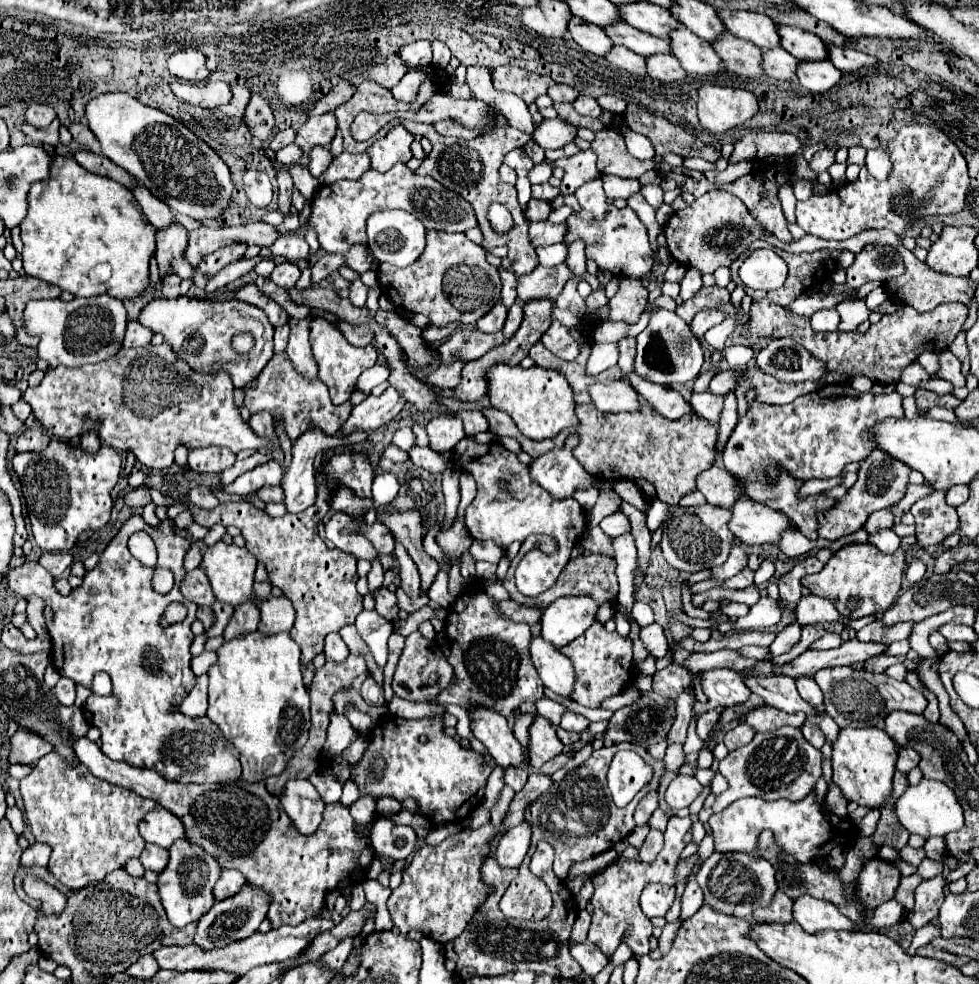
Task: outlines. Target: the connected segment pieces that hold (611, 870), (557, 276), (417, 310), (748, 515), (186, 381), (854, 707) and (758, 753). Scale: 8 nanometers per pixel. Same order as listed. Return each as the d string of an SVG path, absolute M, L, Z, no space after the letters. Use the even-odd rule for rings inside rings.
M671 816L663 832L665 846L655 858L655 862L645 864L639 860L617 858L615 864L607 866L603 872L593 876L595 894L593 894L593 916L589 928L589 940L595 942L607 956L611 956L623 940L627 940L627 944L631 946L635 954L649 954L649 938L651 938L653 926L639 906L639 894L649 882L675 882L677 880L675 866L677 866L681 850L685 848L683 836L689 832L689 828L691 828L689 818Z
M557 264L553 268L545 268L545 266L537 266L533 272L519 276L519 286L517 286L517 294L519 300L535 300L535 298L553 298L563 290L563 284L573 278L573 272L567 268L567 264Z
M429 230L427 232L427 244L423 254L407 268L397 268L393 264L379 264L377 268L379 274L379 286L381 292L399 308L405 308L413 314L425 314L431 318L435 326L445 326L449 322L463 322L463 324L475 324L481 316L485 316L497 302L499 302L499 272L495 266L491 266L485 260L485 250L479 244L473 244L465 234L455 232L439 232L439 230Z
M737 500L731 508L729 530L743 544L777 544L781 532L791 528L791 522L765 504L755 500Z
M167 342L161 346L121 348L117 356L81 368L49 368L37 388L23 392L23 400L33 406L33 416L43 424L45 432L61 440L81 436L101 418L101 440L117 452L133 452L137 462L151 470L169 468L173 464L173 452L181 442L187 448L205 448L209 444L227 446L231 452L271 446L269 438L257 436L241 420L233 402L233 382L227 372L195 372L175 356ZM131 364L133 396L125 396L125 376ZM83 416L89 416L89 420L83 420Z
M851 666L841 668L821 668L817 672L817 684L825 694L825 712L843 726L879 726L883 728L883 720L893 710L905 712L923 712L927 708L927 698L923 692L913 688L907 682L899 682L889 678L887 674L873 674L867 670L853 670Z
M783 726L771 732L757 732L747 746L729 752L727 758L721 760L719 772L727 778L729 788L715 798L711 806L713 812L721 812L731 802L745 796L757 796L763 800L803 800L803 796L815 788L817 778L823 774L821 752L807 744L801 730L793 726Z

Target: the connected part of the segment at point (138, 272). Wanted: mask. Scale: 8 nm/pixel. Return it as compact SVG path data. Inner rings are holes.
M55 156L51 176L31 184L27 204L27 216L21 222L27 274L83 298L109 294L123 300L145 290L157 228L143 220L133 194L119 182L87 172L75 158Z

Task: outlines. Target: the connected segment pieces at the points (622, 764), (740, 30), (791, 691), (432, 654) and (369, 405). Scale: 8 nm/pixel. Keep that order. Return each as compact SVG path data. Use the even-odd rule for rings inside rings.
M617 752L607 774L609 790L617 806L629 804L629 800L649 784L653 768L635 752Z
M717 10L719 20L723 22L725 30L735 34L737 38L749 40L759 48L775 48L779 46L779 36L775 32L773 20L767 20L767 16L759 16L755 12L745 10Z
M747 676L745 684L753 694L761 696L767 704L783 712L805 712L807 716L815 714L815 708L797 694L795 680L791 680L789 676Z
M413 632L405 638L405 646L399 656L399 664L393 674L393 692L399 698L411 702L423 702L425 698L435 698L443 688L447 688L451 676L453 676L453 668L447 664L439 646L433 640L423 638L419 632Z
M389 386L381 396L367 396L359 406L353 408L349 420L343 424L343 432L351 434L353 430L375 430L387 422L391 422L401 408L405 406L405 398L393 386Z

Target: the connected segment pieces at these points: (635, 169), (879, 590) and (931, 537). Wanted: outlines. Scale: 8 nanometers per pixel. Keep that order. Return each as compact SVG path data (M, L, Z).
M607 128L595 134L591 150L597 154L597 168L601 174L613 174L619 178L639 178L647 170L655 170L665 176L665 162L637 160L625 150L623 136L617 130Z
M849 544L837 550L819 574L803 578L803 586L811 594L833 602L841 616L857 620L871 614L883 614L901 590L905 574L905 552L897 548L893 554L883 554L873 544Z
M933 490L911 506L917 526L917 544L935 548L959 528L957 510L945 502L945 490Z

